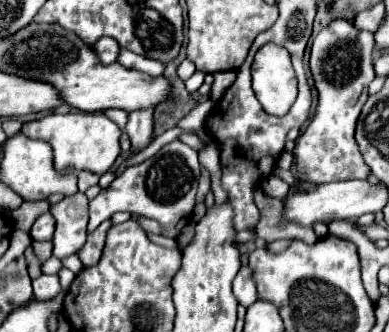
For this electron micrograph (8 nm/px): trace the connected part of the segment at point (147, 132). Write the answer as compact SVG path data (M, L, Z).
M140 109L140 111L130 113L130 121L126 125L126 133L132 141L130 157L150 145L150 141L152 141L152 113L154 113L154 109Z

